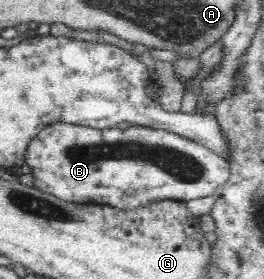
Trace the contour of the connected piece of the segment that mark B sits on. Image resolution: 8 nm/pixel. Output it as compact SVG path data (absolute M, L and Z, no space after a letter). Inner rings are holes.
M53 124L53 126L47 126L45 130L41 130L37 136L29 143L26 152L26 164L27 169L32 173L35 179L35 188L48 192L57 198L69 202L81 202L85 205L90 204L109 204L113 208L137 208L137 206L147 206L151 202L157 200L193 200L195 198L203 198L205 196L211 196L213 191L223 186L231 176L231 167L227 158L223 158L213 151L205 148L203 145L193 142L183 135L169 132L168 130L154 129L151 127L133 125L133 128L129 127L127 130L119 130L119 127L97 129L77 124Z

